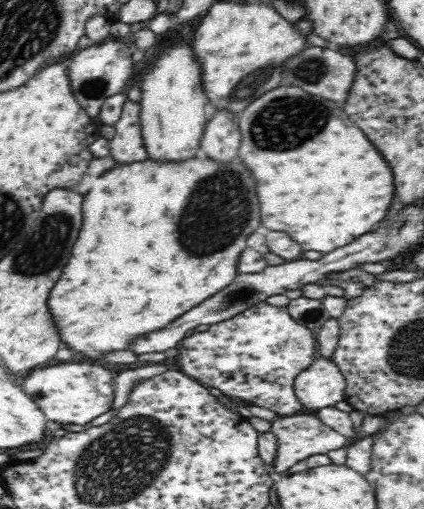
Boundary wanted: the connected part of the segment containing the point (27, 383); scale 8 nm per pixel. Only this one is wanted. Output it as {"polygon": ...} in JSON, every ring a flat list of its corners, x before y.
{"polygon":[[62,363,47,364,30,371,20,386,40,406,48,420,60,424,72,423,77,429,114,408,113,381,110,371,104,367,88,363]]}

